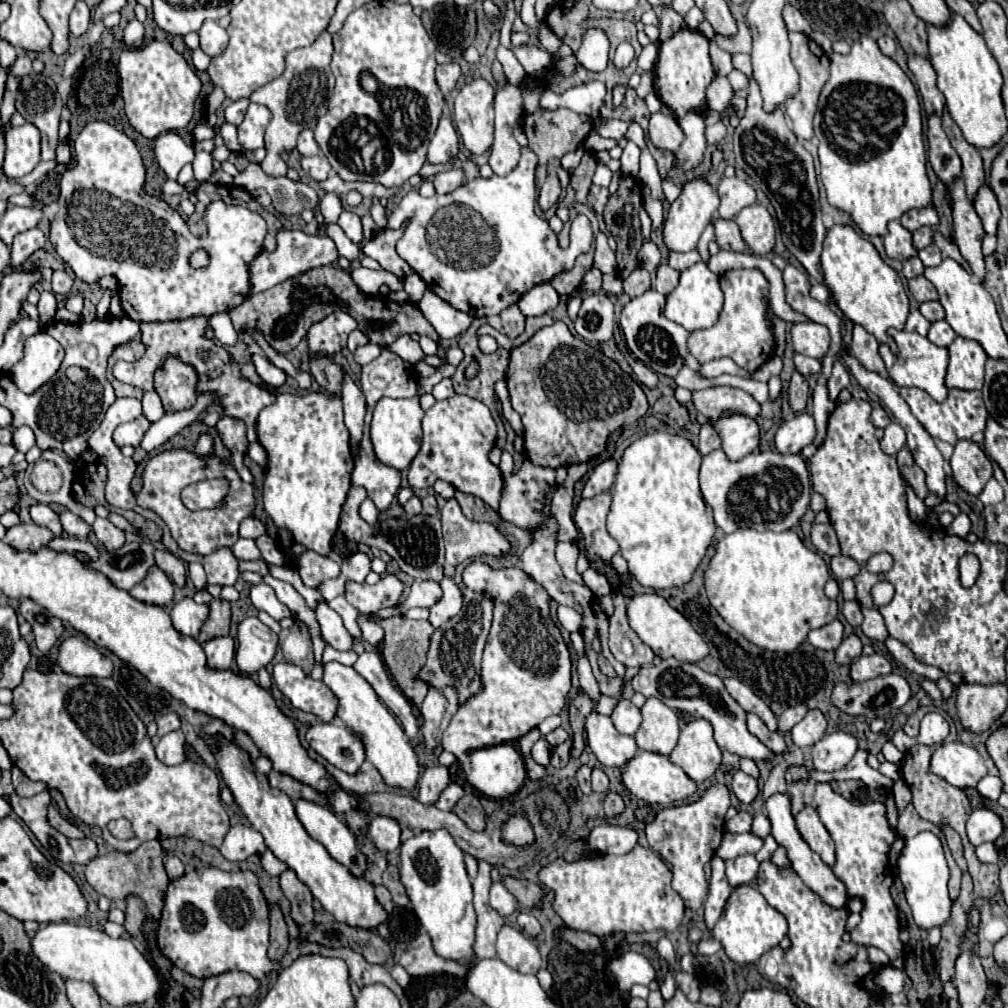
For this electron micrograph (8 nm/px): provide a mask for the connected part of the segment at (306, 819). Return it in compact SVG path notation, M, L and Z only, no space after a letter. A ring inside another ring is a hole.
M295 800L293 806L307 834L321 842L337 862L345 864L357 876L367 872L367 858L357 848L355 836L327 806L311 800Z

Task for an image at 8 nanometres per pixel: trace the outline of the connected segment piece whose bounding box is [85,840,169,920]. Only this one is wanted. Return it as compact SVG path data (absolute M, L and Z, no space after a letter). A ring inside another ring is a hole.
M151 840L151 842L143 842L135 852L131 854L123 854L123 852L109 852L105 856L97 856L95 860L91 860L85 866L85 878L89 882L89 886L101 894L107 896L111 900L117 898L125 898L129 894L141 896L145 900L145 904L149 906L149 916L153 920L159 920L161 910L163 910L163 898L165 898L165 890L169 886L169 878L165 874L165 868L161 864L161 844L159 840Z

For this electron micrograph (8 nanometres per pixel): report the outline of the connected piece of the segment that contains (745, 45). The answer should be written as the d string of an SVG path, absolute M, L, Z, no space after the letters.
M739 24L739 32L733 40L725 40L723 36L715 36L715 40L723 50L729 50L729 52L749 52L751 50L751 34L749 34L747 24Z

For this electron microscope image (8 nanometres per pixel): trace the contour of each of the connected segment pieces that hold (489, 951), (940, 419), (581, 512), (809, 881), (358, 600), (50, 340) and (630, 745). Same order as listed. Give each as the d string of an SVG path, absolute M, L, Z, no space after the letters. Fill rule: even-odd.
M477 860L479 870L473 880L473 904L475 904L475 914L477 914L477 930L475 930L475 944L473 952L477 958L495 958L495 938L499 928L503 926L503 918L489 906L489 888L491 888L491 878L489 870L491 864L485 860Z
M899 388L899 394L903 396L903 400L909 404L911 408L911 414L923 424L923 428L933 436L933 438L939 438L943 442L949 442L949 444L957 444L959 440L963 438L971 438L973 434L977 432L983 432L985 424L987 424L987 410L983 406L983 400L981 400L981 392L973 390L973 392L967 392L967 390L949 390L949 398L945 402L935 402L931 400L931 396L927 396L927 392L923 392L921 388Z
M611 490L601 492L599 496L581 500L575 510L575 524L583 534L585 548L603 558L605 564L611 562L613 554L619 552L619 544L609 536L605 528L605 518L611 506Z
M771 796L771 800L765 802L765 812L771 820L771 836L777 840L777 844L781 848L785 848L787 852L787 858L791 862L791 866L797 870L797 874L801 876L801 880L815 892L821 896L821 900L825 904L829 904L831 908L847 908L849 904L849 896L847 896L847 888L843 888L843 882L835 876L835 872L831 872L831 868L821 860L819 854L815 854L809 844L803 840L803 836L799 834L797 830L797 824L795 824L795 816L791 812L791 800L789 796Z
M395 574L381 576L381 580L371 588L369 584L347 582L345 598L361 614L375 614L383 608L391 608L403 602L403 582Z
M47 332L25 340L25 356L11 368L11 378L21 392L35 394L55 376L63 360L61 344Z
M595 710L585 718L585 732L589 748L603 766L621 768L627 760L631 760L639 752L631 736L619 734L611 718Z

